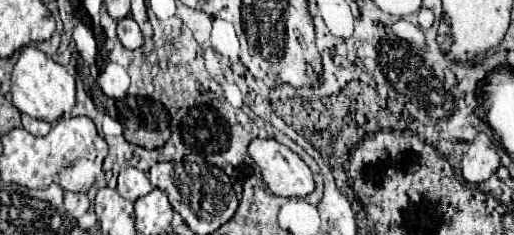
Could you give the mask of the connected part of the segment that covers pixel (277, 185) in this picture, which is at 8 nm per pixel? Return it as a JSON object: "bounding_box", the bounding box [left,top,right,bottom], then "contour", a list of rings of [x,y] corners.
{"bounding_box":[249,139,315,197],"contour":[[[253,139],[249,155],[259,165],[265,185],[281,197],[305,197],[315,189],[313,173],[305,161],[275,139]]]}

